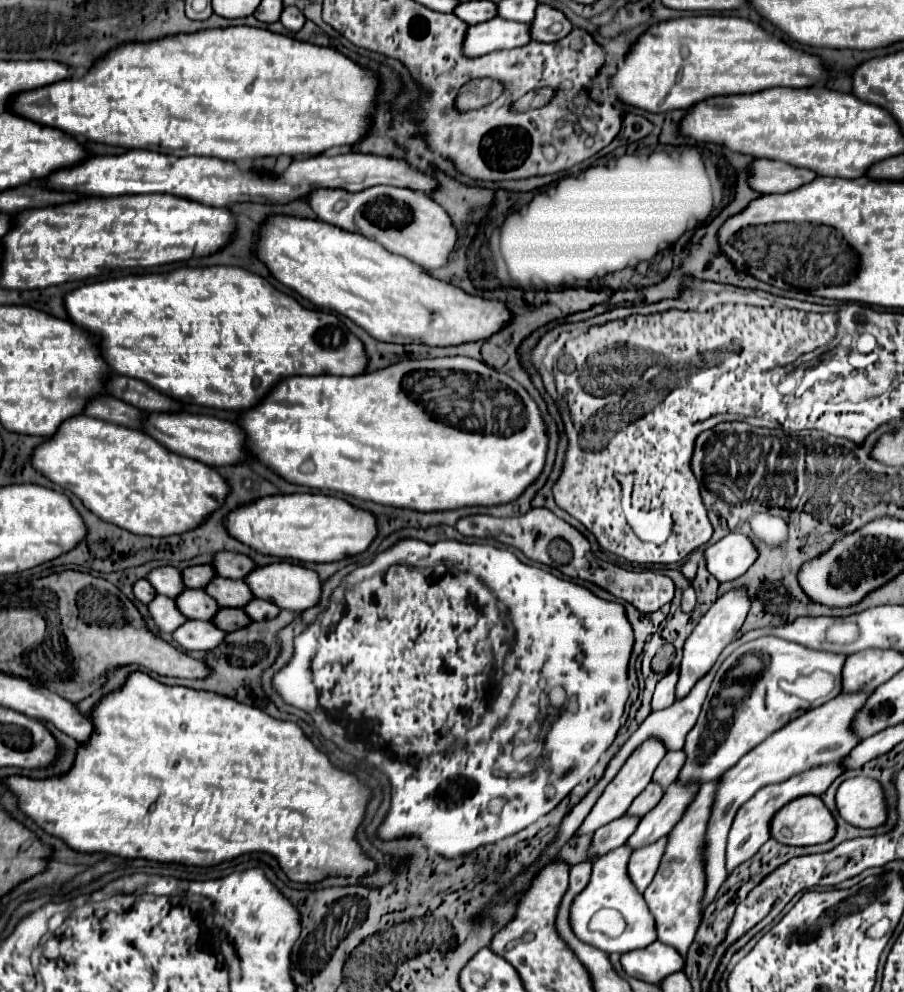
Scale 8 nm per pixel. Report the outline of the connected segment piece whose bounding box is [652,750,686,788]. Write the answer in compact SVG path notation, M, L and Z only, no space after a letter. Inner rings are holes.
M676 750L676 752L668 752L662 762L658 764L656 772L654 772L654 782L660 782L662 788L668 788L680 774L682 766L686 762L686 752L684 750Z

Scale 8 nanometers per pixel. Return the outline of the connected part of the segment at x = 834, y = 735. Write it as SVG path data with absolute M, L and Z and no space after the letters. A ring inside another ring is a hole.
M854 692L854 694L840 694L834 700L822 704L822 708L814 708L798 720L786 724L772 736L768 736L762 744L758 744L754 750L750 750L746 756L740 758L740 762L730 768L718 786L716 802L712 806L712 818L708 824L708 844L706 844L706 904L714 900L718 888L726 880L726 838L728 830L732 826L732 820L738 812L738 808L750 800L760 788L768 784L776 784L782 780L788 780L790 776L796 776L798 772L804 772L806 768L812 768L814 764L826 764L830 760L844 758L852 752L852 748L858 746L858 736L852 728L854 716L864 708L870 692Z

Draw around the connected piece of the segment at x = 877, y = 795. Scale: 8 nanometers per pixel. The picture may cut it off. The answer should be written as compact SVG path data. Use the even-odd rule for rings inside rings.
M856 776L840 784L836 792L840 816L858 828L878 828L888 818L886 796L876 778Z

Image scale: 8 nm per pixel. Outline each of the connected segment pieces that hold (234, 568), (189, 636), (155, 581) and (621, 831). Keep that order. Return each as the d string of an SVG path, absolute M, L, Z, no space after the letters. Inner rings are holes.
M220 552L214 558L214 568L218 568L218 576L222 578L232 578L232 580L242 580L246 578L258 564L244 554L236 552Z
M188 620L178 632L174 632L174 640L184 650L212 650L218 644L222 644L226 638L226 632L222 632L212 622L202 620Z
M162 566L162 568L152 570L148 580L156 588L158 594L164 594L170 598L178 598L186 588L182 582L182 572L172 566Z
M622 816L622 818L612 820L610 824L598 828L594 834L594 844L590 846L592 856L602 856L602 854L626 844L626 840L636 832L638 824L640 824L638 816Z

